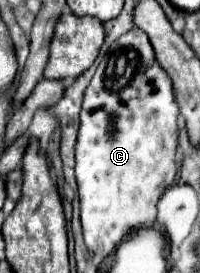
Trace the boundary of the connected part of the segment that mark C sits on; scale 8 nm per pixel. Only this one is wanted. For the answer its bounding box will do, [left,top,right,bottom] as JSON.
[75,29,179,257]

